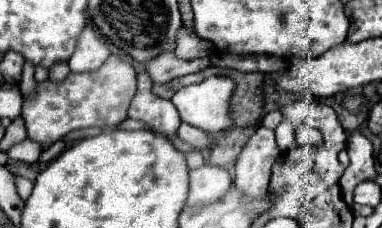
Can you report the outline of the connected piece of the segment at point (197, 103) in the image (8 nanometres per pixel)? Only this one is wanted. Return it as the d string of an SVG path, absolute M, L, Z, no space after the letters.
M208 77L198 85L178 89L172 97L172 103L176 105L184 123L206 133L218 133L234 125L228 115L232 91L234 83L228 77Z

